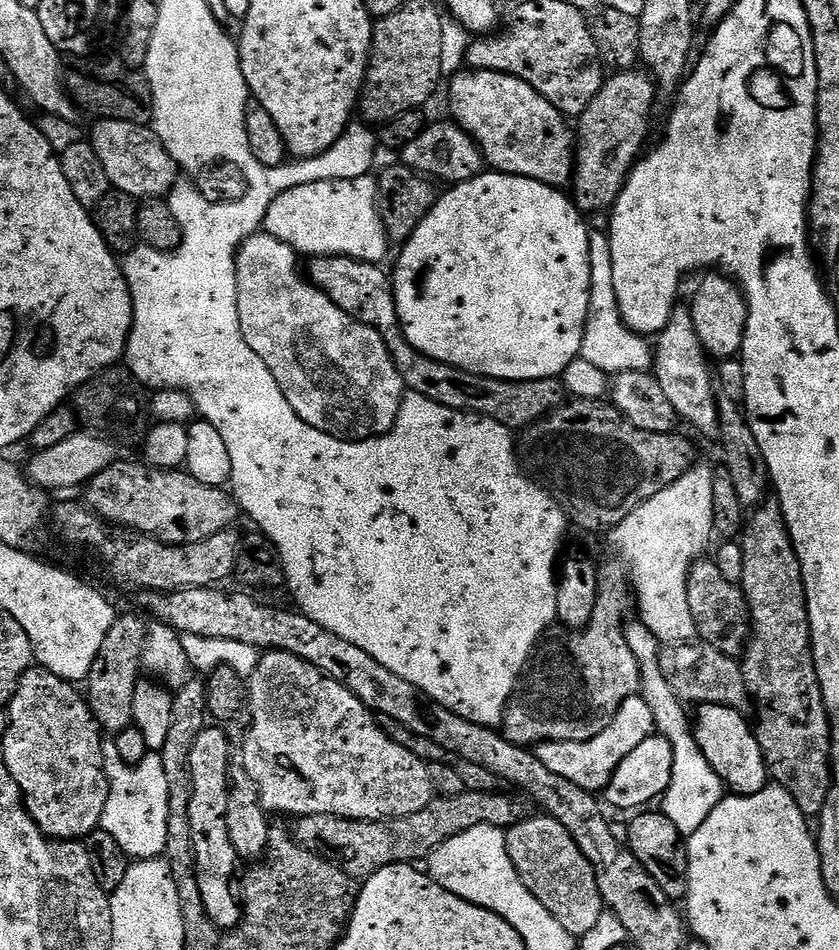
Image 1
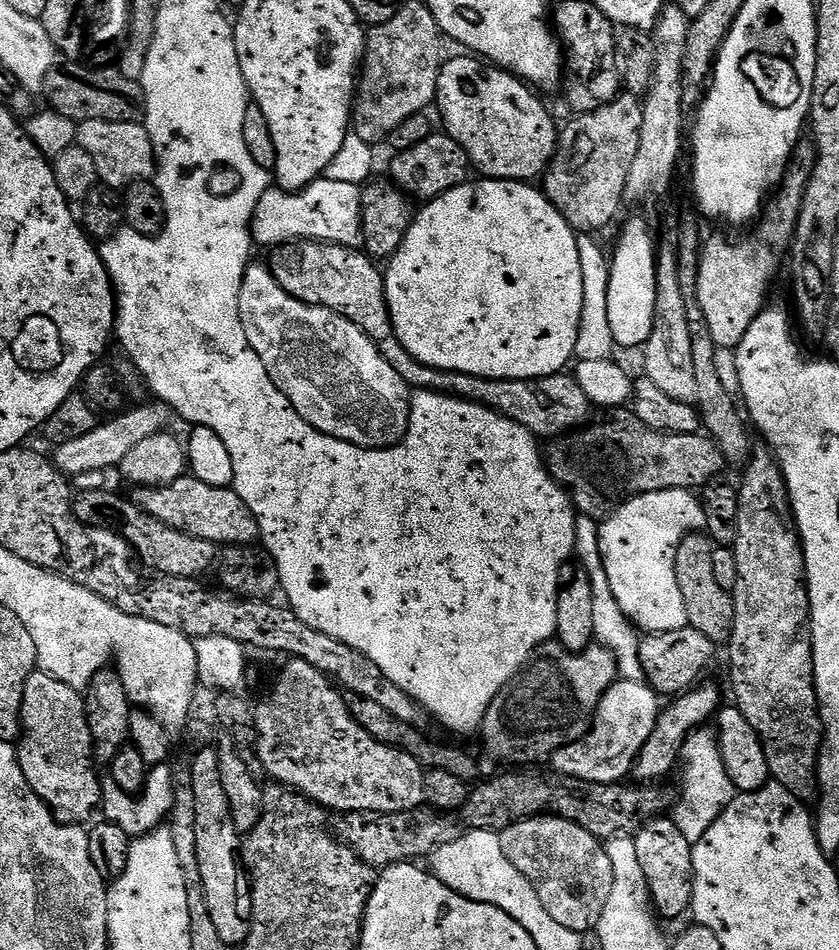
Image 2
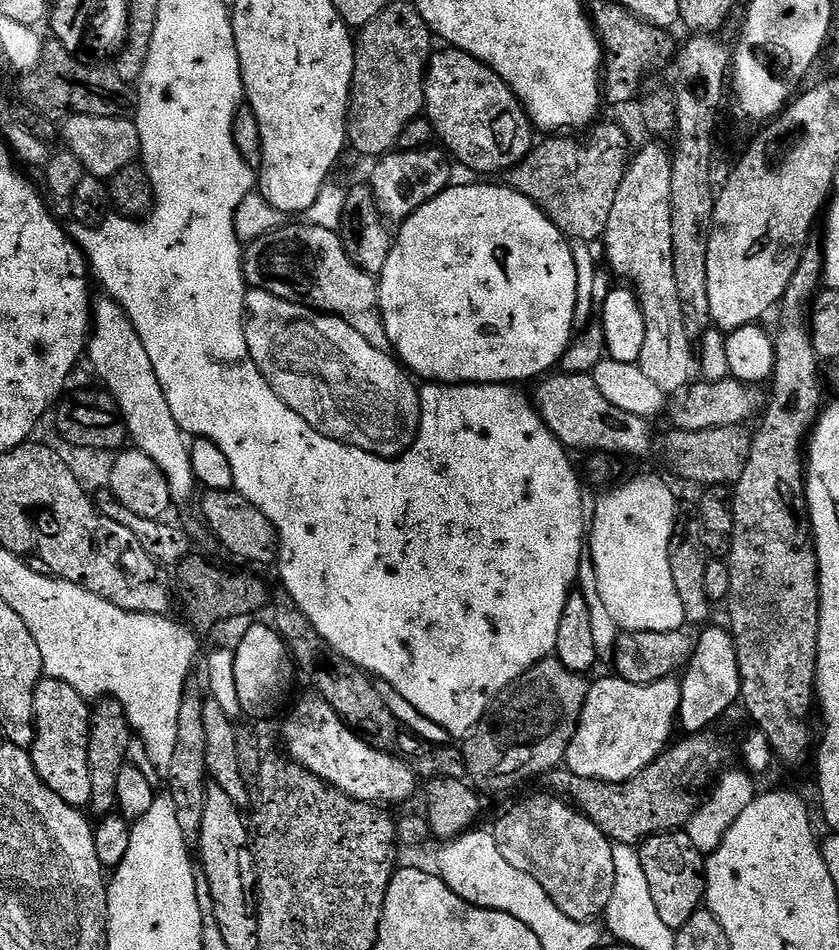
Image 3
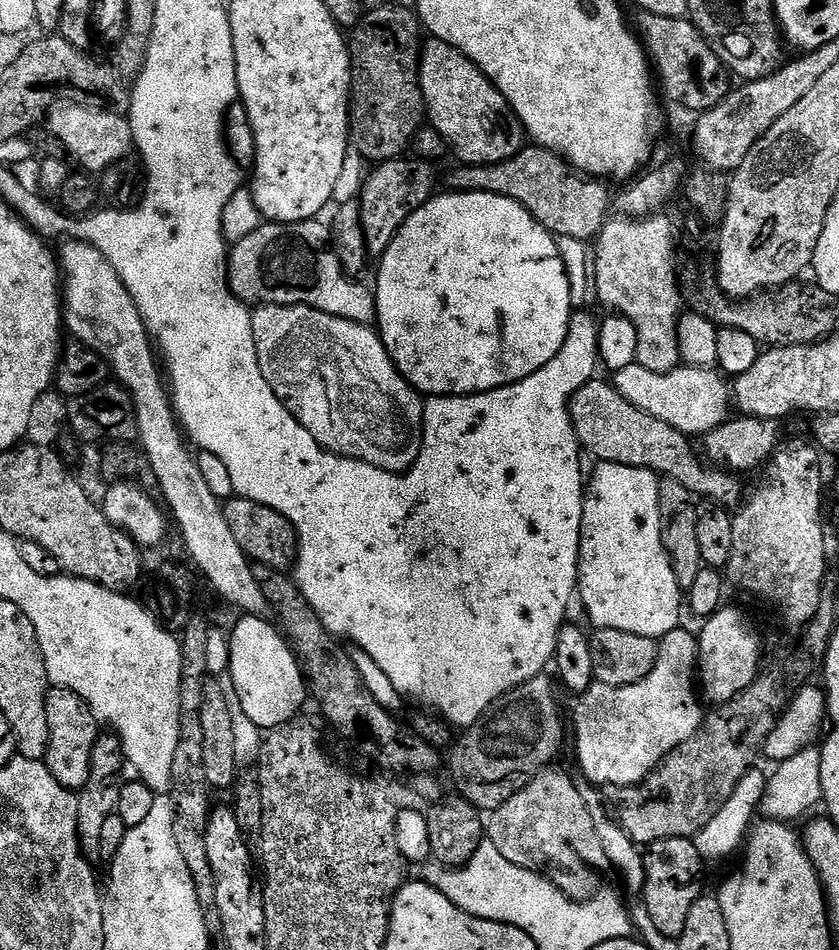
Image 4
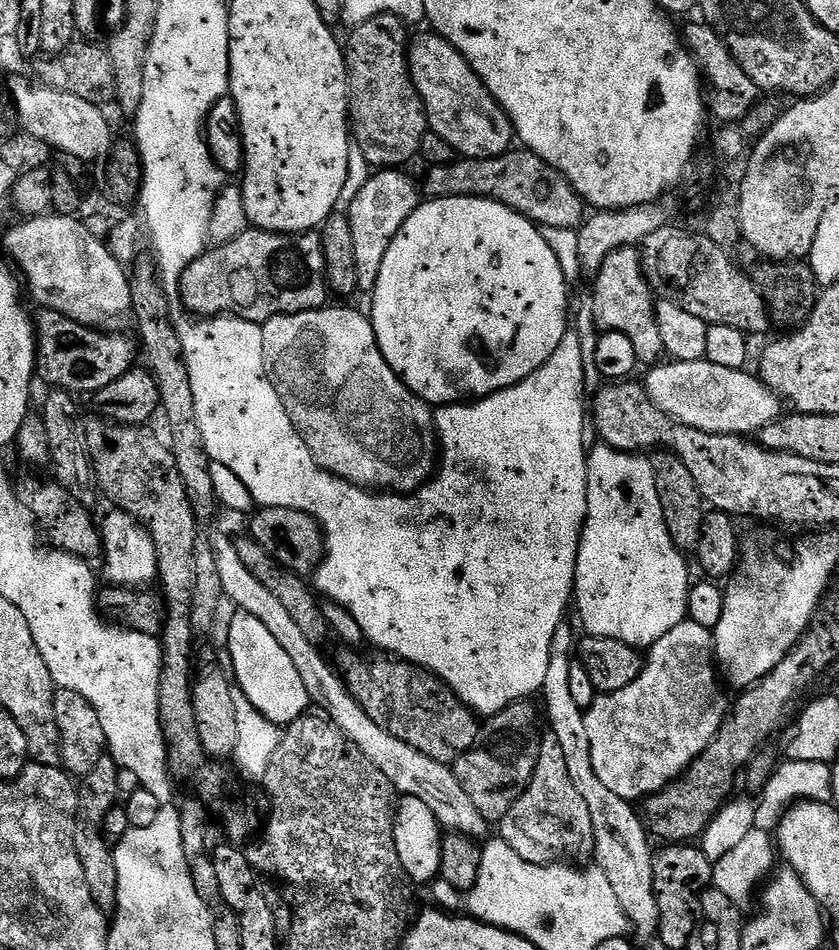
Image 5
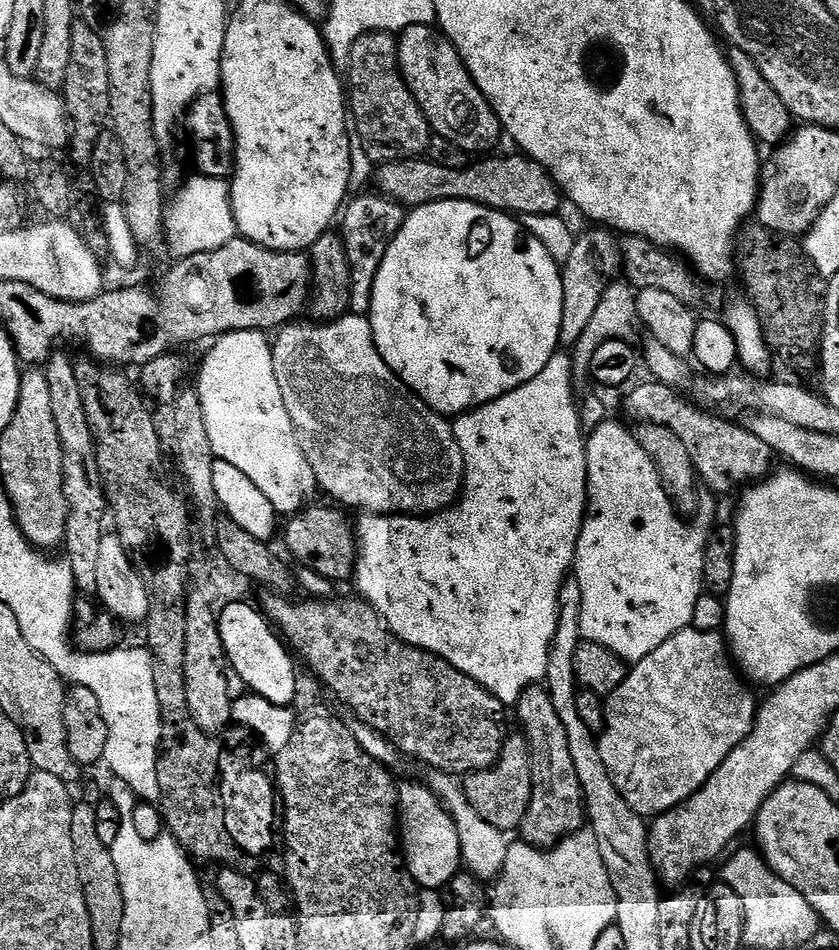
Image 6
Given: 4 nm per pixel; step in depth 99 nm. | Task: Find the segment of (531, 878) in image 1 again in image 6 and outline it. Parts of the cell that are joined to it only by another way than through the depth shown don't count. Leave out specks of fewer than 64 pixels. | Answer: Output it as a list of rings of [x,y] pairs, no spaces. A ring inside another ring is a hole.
[[[540,684],[528,687],[520,695],[514,712],[517,712],[523,735],[528,740],[532,786],[531,804],[524,815],[520,834],[525,843],[547,850],[583,827],[586,820],[584,795],[571,757],[566,726],[550,701],[547,689]]]

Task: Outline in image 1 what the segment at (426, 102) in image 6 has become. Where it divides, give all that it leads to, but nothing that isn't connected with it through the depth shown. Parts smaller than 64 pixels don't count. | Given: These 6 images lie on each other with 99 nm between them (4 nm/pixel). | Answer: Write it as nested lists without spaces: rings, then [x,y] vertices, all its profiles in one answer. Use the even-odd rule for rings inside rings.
[[[477,68],[457,72],[450,82],[451,119],[472,135],[489,169],[530,178],[551,188],[563,189],[571,181],[576,162],[573,125],[534,86],[510,74]]]

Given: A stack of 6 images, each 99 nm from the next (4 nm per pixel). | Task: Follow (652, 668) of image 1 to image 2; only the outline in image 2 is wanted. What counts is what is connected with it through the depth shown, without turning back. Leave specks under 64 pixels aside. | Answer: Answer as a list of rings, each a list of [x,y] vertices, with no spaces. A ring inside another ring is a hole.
[[[589,516],[576,517],[576,551],[575,559],[581,568],[590,574],[590,594],[594,597],[594,634],[603,647],[614,654],[614,662],[619,675],[625,680],[644,680],[642,658],[640,657],[641,633],[626,614],[622,614],[622,606],[618,606],[618,598],[614,598],[614,590],[610,590],[610,578],[606,578],[606,566],[602,562],[600,549],[600,524]],[[697,730],[688,735],[682,753],[682,768],[684,764],[684,781],[680,784],[680,796],[675,797],[674,807],[670,818],[682,830],[682,838],[686,838],[692,845],[714,826],[714,822],[722,814],[722,810],[733,796],[737,795],[737,788],[732,784],[726,766],[723,765],[722,754],[717,740],[717,733],[709,730]]]

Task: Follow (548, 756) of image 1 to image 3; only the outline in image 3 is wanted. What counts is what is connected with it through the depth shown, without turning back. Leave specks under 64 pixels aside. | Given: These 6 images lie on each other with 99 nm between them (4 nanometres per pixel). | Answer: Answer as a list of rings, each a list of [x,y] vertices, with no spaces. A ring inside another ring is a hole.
[[[612,674],[601,680],[593,679],[586,694],[586,702],[582,706],[580,725],[564,755],[564,764],[568,771],[578,774],[578,778],[594,778],[611,784],[634,778],[634,774],[654,763],[661,752],[669,747],[673,739],[672,731],[675,733],[678,728],[679,714],[679,679],[669,678],[653,684],[626,682]]]

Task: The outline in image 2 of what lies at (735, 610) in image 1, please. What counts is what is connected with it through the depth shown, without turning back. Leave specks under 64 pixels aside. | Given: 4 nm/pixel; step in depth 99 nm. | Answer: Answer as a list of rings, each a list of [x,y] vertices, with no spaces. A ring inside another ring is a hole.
[[[703,531],[685,536],[676,551],[674,574],[678,574],[678,590],[682,590],[682,602],[686,602],[688,627],[706,634],[717,646],[727,645],[734,630],[734,602],[732,593],[722,590],[714,575],[714,545]]]

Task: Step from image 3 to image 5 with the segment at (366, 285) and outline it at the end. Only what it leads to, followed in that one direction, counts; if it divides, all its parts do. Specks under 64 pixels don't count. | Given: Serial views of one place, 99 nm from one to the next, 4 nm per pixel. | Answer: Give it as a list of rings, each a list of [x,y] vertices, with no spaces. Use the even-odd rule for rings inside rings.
[[[249,226],[238,238],[205,250],[186,266],[178,299],[196,318],[227,314],[261,326],[275,316],[316,312],[330,300],[319,231],[267,232]]]

